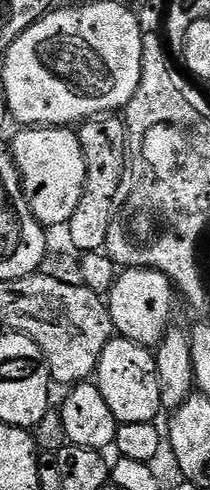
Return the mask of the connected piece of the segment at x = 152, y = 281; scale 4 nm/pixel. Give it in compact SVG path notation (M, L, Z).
M128 267L121 270L106 296L115 334L143 347L155 348L170 326L168 318L172 315L172 291L174 295L172 280L160 271L149 267Z

